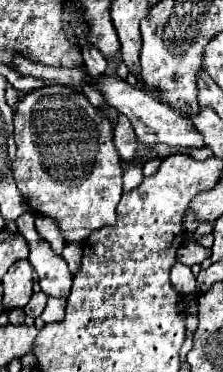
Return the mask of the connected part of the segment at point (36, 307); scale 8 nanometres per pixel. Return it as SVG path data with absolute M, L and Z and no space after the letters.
M37 290L37 292L31 296L31 300L27 302L27 306L25 306L25 316L29 316L29 318L39 318L41 312L43 312L43 308L45 308L45 302L47 302L47 296L45 296L41 290Z

